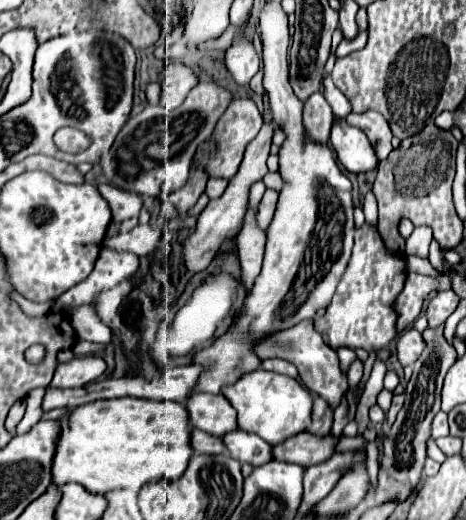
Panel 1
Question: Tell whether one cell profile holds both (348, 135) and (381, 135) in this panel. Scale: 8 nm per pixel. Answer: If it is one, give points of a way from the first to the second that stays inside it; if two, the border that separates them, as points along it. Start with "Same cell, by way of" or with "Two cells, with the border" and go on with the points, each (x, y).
Two cells, with the border (345, 119), (350, 126), (363, 130), (374, 146)

